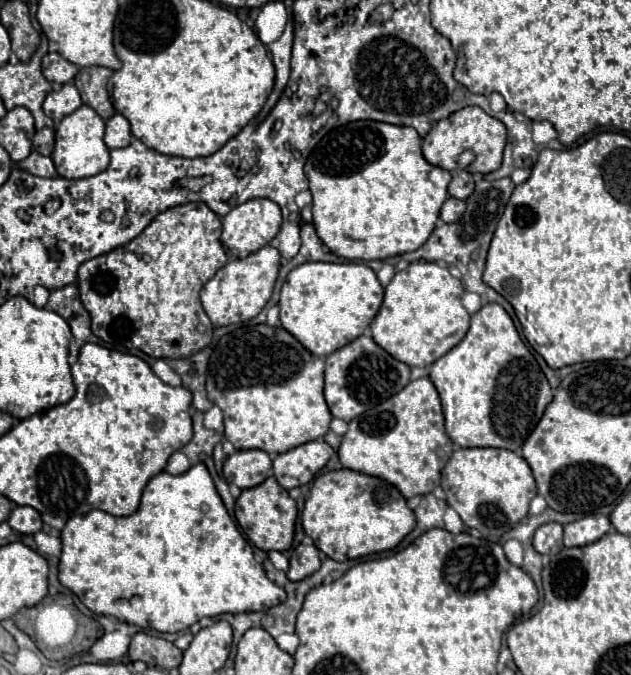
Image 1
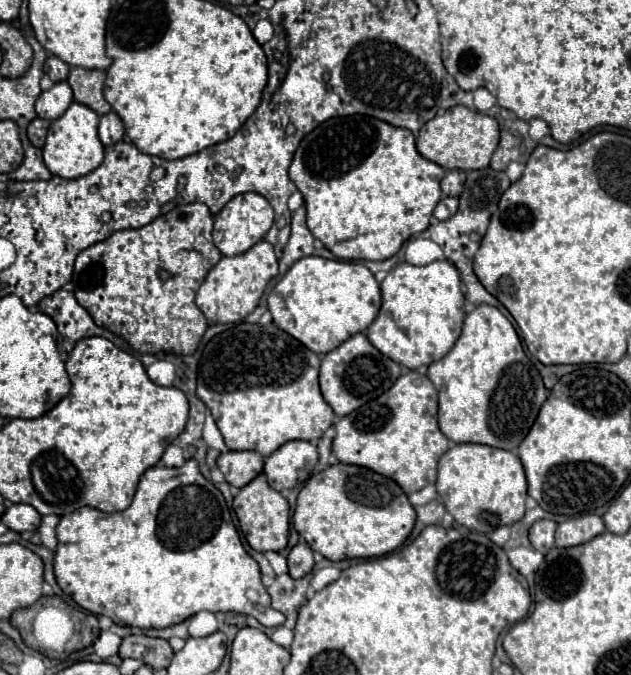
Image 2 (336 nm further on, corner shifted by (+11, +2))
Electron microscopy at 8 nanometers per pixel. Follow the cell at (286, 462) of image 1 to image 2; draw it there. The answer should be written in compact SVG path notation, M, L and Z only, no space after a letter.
M288 441L264 459L264 475L272 489L292 489L304 485L318 463L316 443Z

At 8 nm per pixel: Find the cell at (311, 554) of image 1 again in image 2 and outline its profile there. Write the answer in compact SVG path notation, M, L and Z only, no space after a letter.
M298 543L288 555L288 569L290 569L288 573L290 573L290 577L302 579L302 577L306 577L312 571L312 567L314 567L312 549L308 545Z

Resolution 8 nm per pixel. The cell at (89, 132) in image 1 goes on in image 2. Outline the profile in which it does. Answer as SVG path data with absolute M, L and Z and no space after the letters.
M74 101L62 117L52 121L48 129L44 145L44 163L52 171L52 175L76 179L94 171L102 163L102 159L104 159L104 145L98 139L98 115L90 107Z

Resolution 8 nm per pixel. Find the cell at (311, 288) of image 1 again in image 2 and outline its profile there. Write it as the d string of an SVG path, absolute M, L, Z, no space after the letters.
M302 257L268 295L274 323L318 355L364 331L380 311L380 285L368 267L354 261Z

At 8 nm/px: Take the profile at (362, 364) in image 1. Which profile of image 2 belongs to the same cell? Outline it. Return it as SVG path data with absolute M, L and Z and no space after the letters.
M356 333L340 347L324 355L322 367L320 367L320 389L326 403L334 409L334 413L338 417L344 417L354 409L358 409L360 405L376 399L380 393L388 391L396 383L400 373L402 373L402 367L396 361L382 355L366 339L364 333Z

